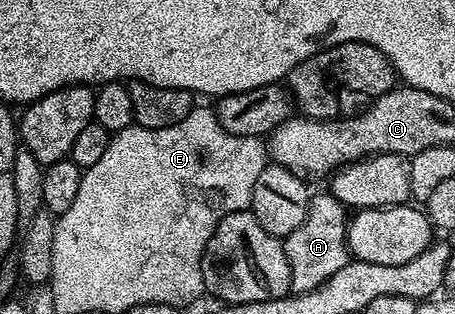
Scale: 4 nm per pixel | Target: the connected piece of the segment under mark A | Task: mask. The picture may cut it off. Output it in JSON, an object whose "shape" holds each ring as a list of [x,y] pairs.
{"shape":[[[315,193],[308,204],[308,216],[304,216],[304,224],[296,228],[284,239],[286,259],[290,265],[290,288],[293,293],[303,294],[328,280],[332,272],[340,272],[344,264],[351,261],[350,249],[346,246],[346,227],[348,210],[333,194]]]}

